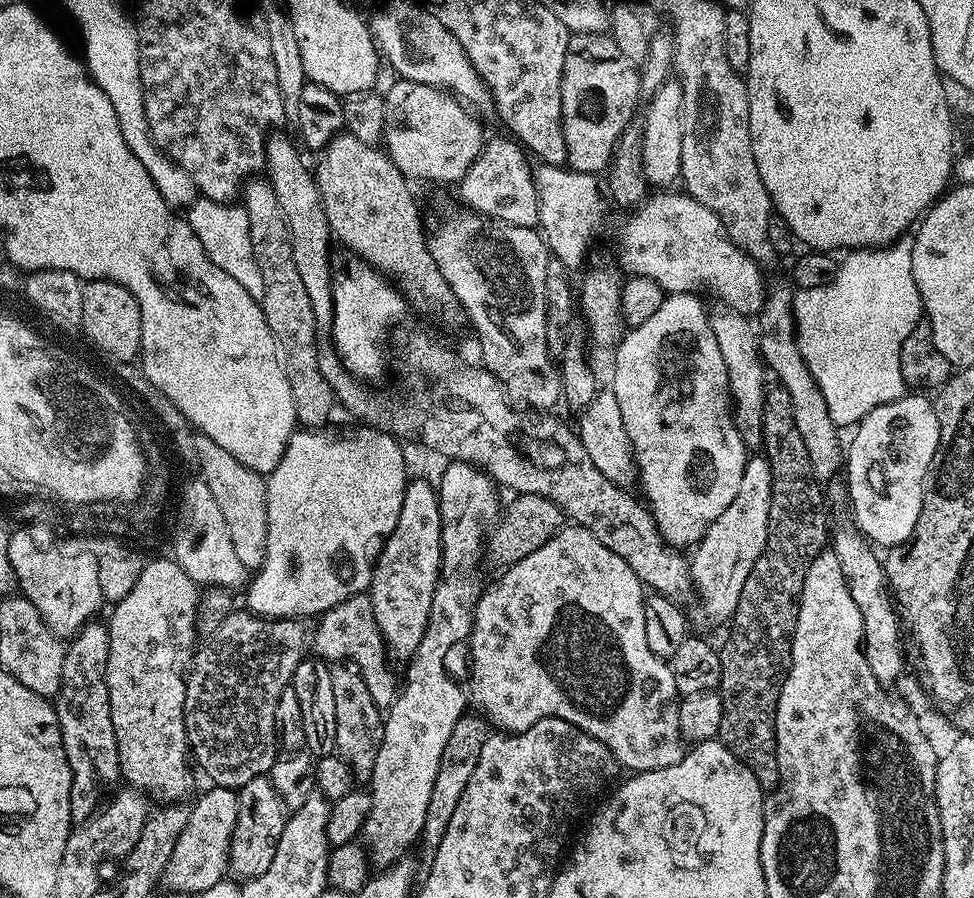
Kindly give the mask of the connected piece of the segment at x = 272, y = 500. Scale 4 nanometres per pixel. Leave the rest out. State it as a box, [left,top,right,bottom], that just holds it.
[247,426,410,620]

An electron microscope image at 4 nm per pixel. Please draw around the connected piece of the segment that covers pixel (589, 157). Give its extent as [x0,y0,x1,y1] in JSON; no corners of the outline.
[562,32,642,174]

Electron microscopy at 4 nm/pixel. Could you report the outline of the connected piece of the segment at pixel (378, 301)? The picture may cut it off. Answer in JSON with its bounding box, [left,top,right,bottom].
[330,258,406,382]

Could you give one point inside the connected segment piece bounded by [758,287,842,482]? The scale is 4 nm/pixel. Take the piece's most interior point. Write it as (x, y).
(809, 416)

